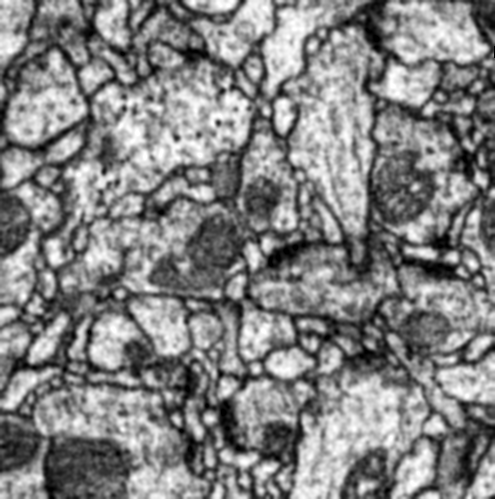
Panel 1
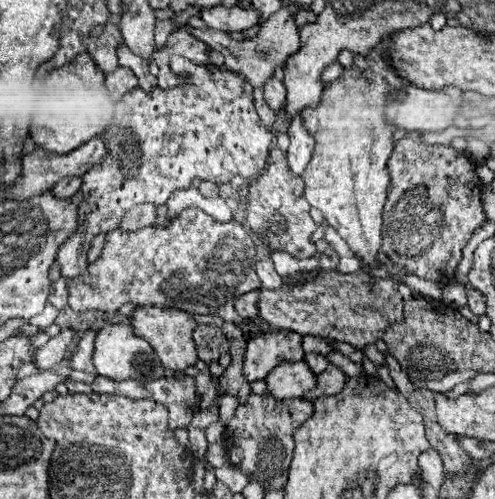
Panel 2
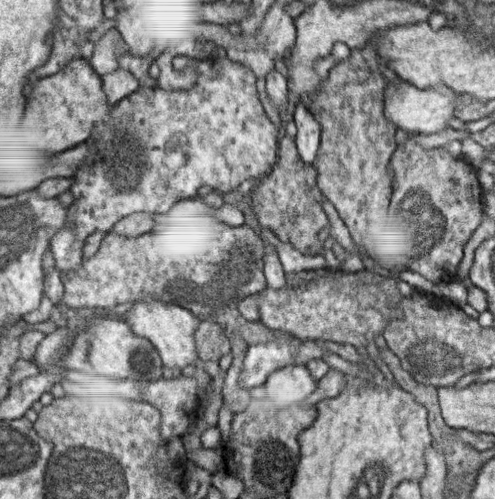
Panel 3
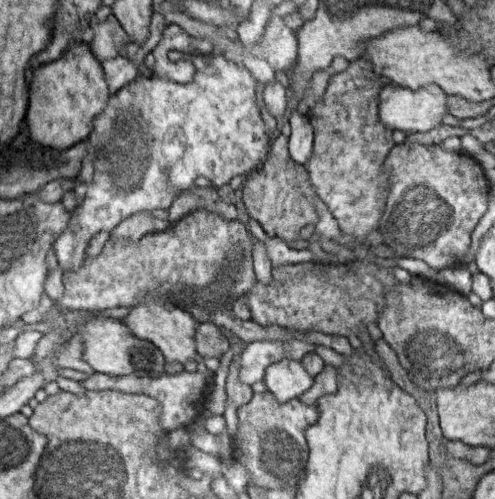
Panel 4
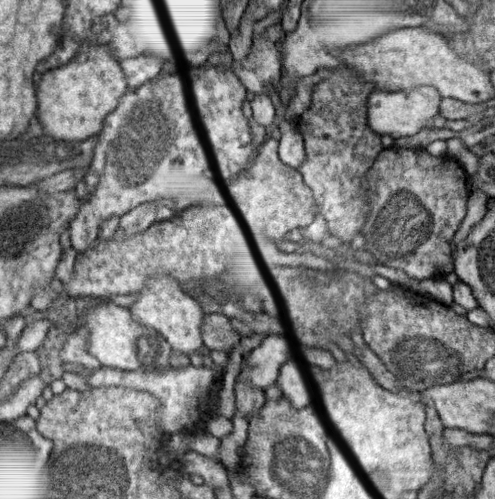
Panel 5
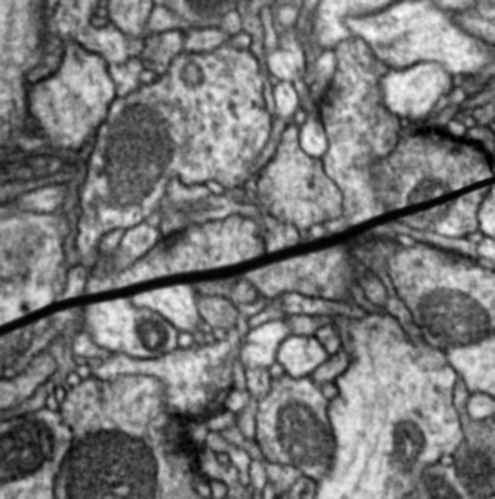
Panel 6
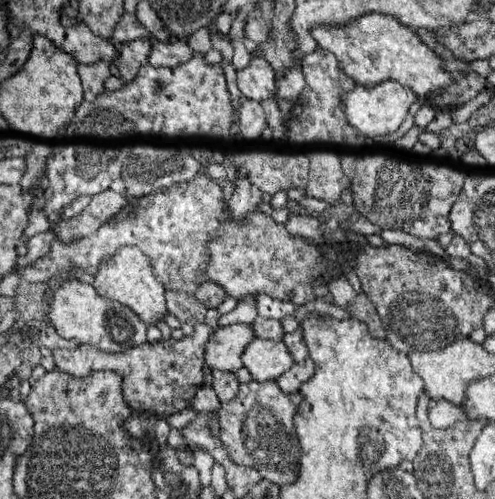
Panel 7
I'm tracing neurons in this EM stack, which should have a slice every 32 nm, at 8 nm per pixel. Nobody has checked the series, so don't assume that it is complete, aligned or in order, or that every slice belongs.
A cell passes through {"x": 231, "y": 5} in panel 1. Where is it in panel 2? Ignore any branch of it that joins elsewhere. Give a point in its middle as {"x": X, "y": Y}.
{"x": 238, "y": 19}

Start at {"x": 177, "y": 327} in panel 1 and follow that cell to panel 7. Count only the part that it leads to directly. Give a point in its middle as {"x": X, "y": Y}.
{"x": 128, "y": 277}

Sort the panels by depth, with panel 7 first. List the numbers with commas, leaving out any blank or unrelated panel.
7, 6, 5, 4, 3, 2, 1

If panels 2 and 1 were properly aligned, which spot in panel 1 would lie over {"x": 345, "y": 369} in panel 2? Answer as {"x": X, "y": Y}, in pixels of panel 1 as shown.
{"x": 340, "y": 347}

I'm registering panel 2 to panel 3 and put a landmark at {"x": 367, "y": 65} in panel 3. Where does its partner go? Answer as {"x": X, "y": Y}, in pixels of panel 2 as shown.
{"x": 370, "y": 71}

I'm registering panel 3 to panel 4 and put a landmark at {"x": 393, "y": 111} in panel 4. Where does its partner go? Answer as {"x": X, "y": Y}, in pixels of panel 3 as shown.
{"x": 397, "y": 109}

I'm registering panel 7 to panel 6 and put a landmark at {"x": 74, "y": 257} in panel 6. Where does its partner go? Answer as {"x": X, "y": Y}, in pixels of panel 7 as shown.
{"x": 39, "y": 224}

